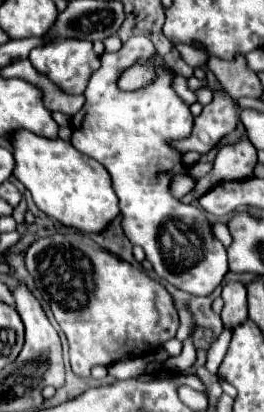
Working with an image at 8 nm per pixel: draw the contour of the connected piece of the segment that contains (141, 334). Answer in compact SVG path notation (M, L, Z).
M56 233L38 239L26 253L26 269L66 333L70 365L78 377L90 377L94 365L112 365L134 349L166 343L178 331L178 313L164 285L98 247L90 237Z

